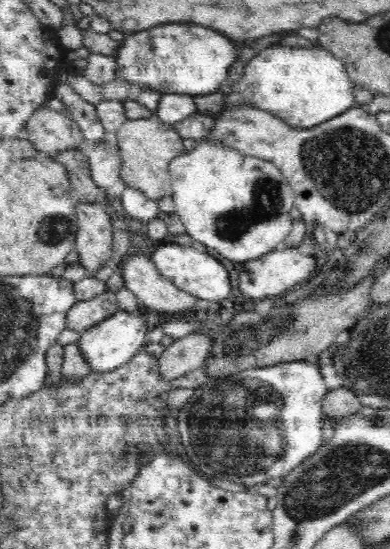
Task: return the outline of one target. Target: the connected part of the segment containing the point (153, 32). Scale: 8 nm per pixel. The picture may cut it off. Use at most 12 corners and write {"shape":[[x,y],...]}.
{"shape":[[195,24],[126,34],[117,78],[161,94],[219,91],[233,42]]}

